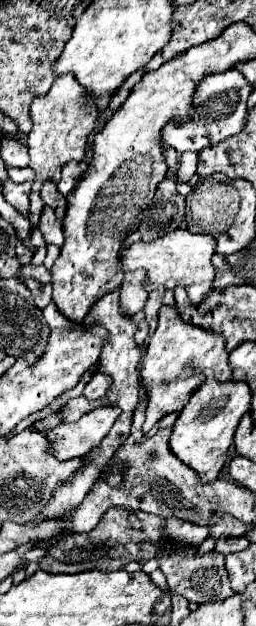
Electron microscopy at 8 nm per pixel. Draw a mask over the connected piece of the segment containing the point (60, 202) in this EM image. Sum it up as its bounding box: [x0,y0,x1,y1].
[41,179,67,219]

